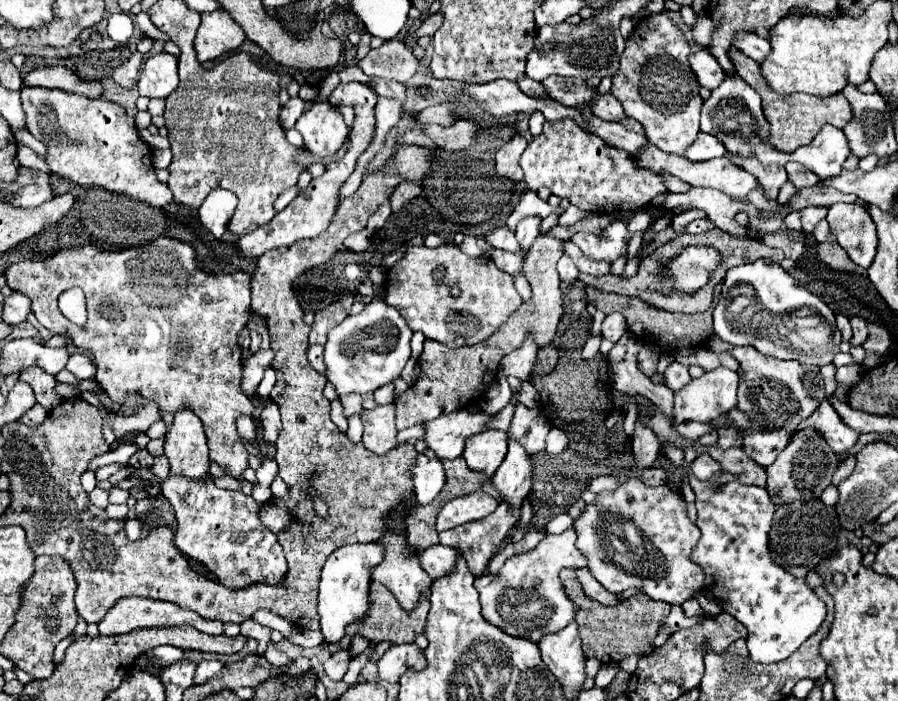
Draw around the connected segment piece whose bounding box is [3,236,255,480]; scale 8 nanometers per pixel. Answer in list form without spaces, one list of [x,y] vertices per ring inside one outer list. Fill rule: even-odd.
[[[161,236],[157,240],[153,240],[151,244],[141,244],[141,246],[135,246],[135,248],[123,248],[123,250],[103,250],[103,248],[97,248],[93,244],[89,246],[73,246],[73,248],[61,248],[57,254],[45,258],[45,260],[23,260],[23,262],[17,262],[17,264],[11,264],[7,270],[5,270],[5,280],[7,280],[7,286],[11,290],[17,290],[25,296],[31,298],[33,306],[33,314],[35,318],[39,320],[41,326],[45,326],[53,336],[69,336],[71,342],[81,348],[81,350],[87,350],[93,354],[93,358],[97,360],[97,382],[99,386],[109,394],[109,398],[121,406],[125,406],[125,394],[139,394],[141,398],[145,400],[151,400],[157,404],[159,412],[165,414],[175,414],[183,408],[189,408],[201,422],[203,422],[203,428],[205,428],[205,436],[207,436],[207,444],[209,444],[209,462],[215,462],[219,464],[221,468],[225,468],[225,476],[231,476],[235,480],[241,478],[243,470],[249,466],[249,454],[245,450],[245,446],[241,444],[239,436],[237,436],[237,418],[239,416],[251,416],[255,406],[253,402],[241,394],[241,348],[237,344],[237,332],[241,328],[247,326],[249,322],[249,310],[251,310],[251,274],[247,272],[233,272],[233,274],[209,274],[205,272],[203,268],[199,268],[199,262],[195,258],[195,250],[177,240],[177,238],[169,238],[169,236]],[[73,286],[79,286],[85,296],[87,296],[87,314],[89,314],[89,320],[85,324],[85,328],[79,328],[75,324],[71,324],[57,308],[57,298],[61,292],[65,292],[67,288],[73,288]]]

